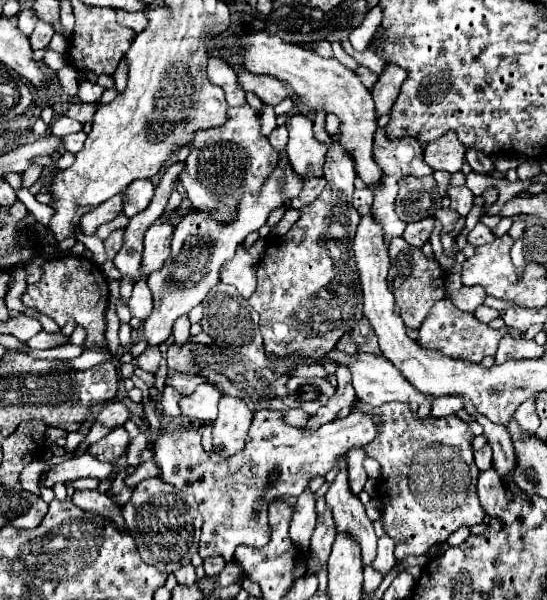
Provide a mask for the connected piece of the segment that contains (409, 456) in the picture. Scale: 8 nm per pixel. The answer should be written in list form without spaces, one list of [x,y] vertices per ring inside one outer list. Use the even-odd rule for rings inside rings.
[[[356,401],[352,409],[364,411],[372,417],[380,419],[380,431],[372,443],[364,447],[364,451],[380,463],[380,477],[376,481],[376,495],[382,503],[382,523],[388,537],[394,539],[396,549],[394,557],[404,561],[408,555],[426,555],[432,545],[444,543],[448,535],[458,531],[460,527],[470,527],[482,523],[486,513],[478,501],[476,481],[478,481],[478,467],[474,465],[472,457],[472,431],[468,423],[464,423],[458,415],[448,417],[424,417],[420,419],[408,403],[384,403],[384,407],[368,407],[366,403]]]

